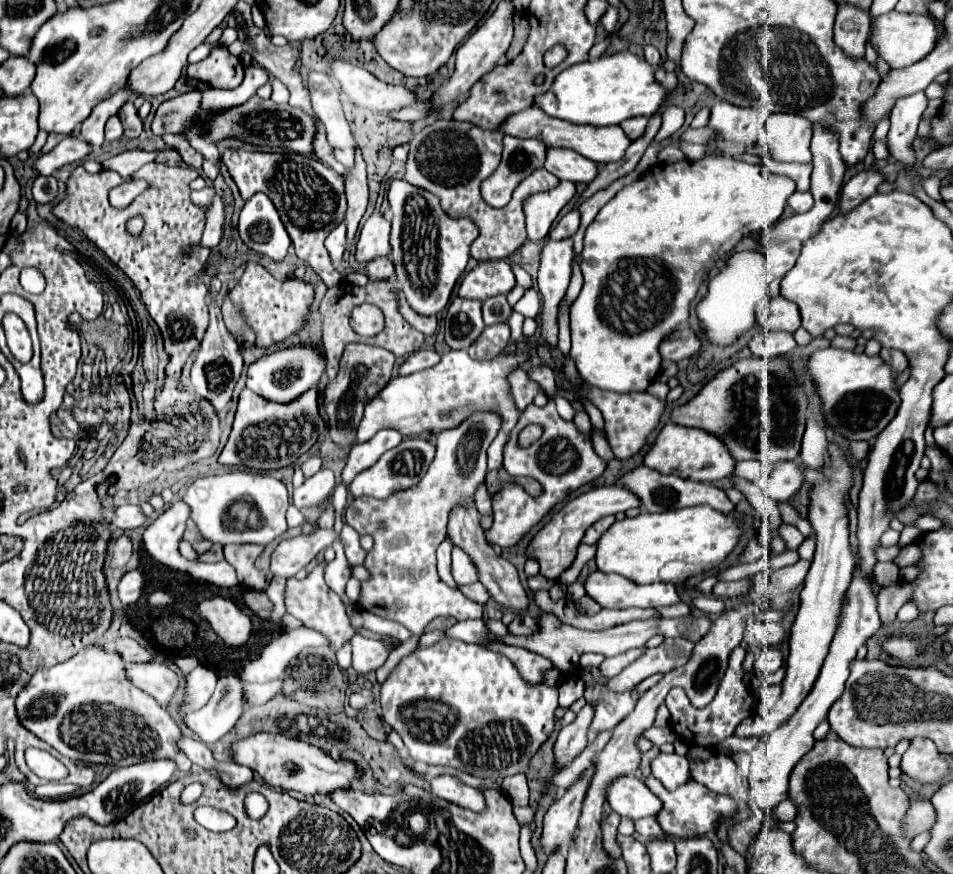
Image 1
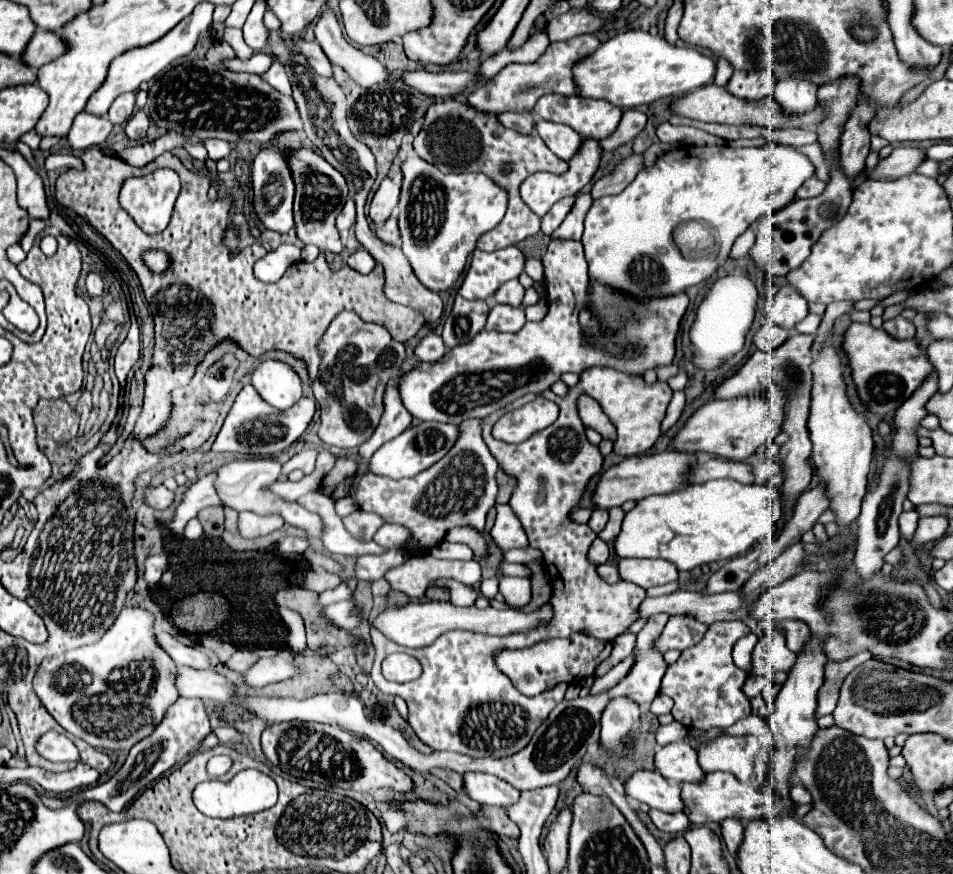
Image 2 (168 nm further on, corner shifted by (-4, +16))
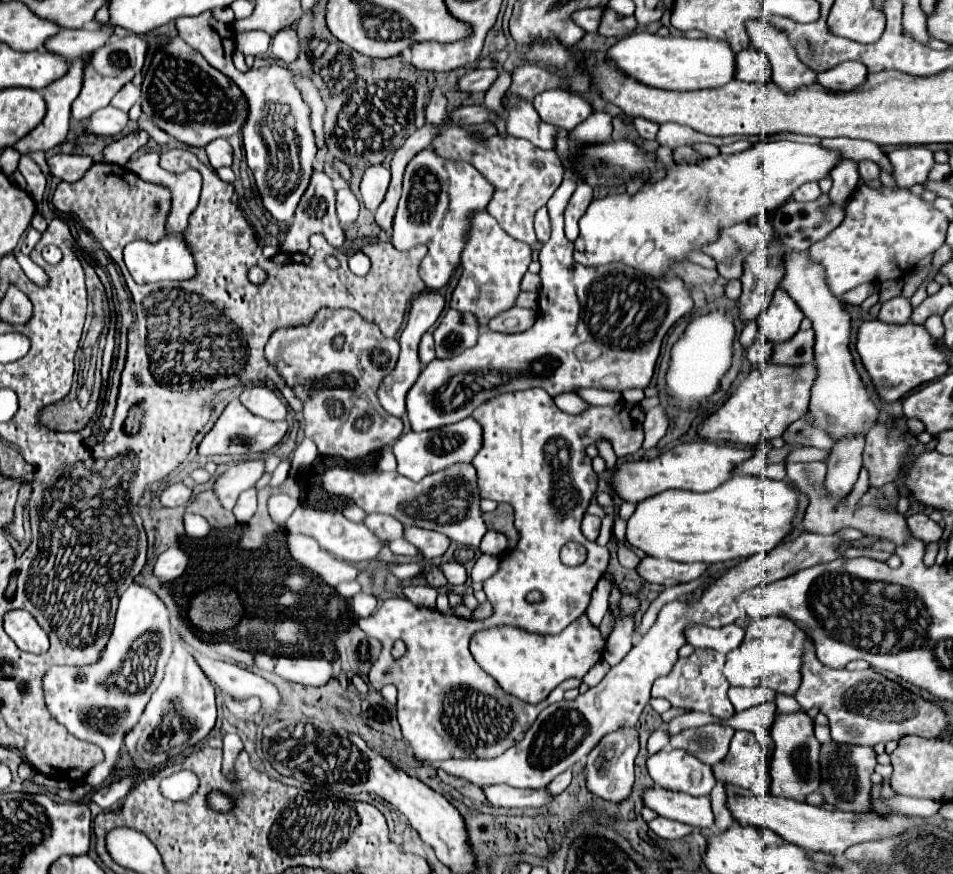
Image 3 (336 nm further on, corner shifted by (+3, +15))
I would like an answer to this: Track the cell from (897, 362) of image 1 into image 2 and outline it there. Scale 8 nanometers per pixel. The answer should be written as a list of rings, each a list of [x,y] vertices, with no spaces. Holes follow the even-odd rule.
[[[901,316],[883,322],[883,330],[889,336],[897,338],[897,340],[911,340],[911,338],[915,338],[915,326],[913,326],[913,322],[911,320],[905,320]]]

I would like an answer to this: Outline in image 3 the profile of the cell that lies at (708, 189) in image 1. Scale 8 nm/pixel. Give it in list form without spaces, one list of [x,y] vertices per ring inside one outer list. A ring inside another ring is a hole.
[[[760,141],[742,153],[718,155],[702,161],[702,165],[672,165],[664,181],[640,189],[634,197],[622,193],[594,199],[580,219],[580,235],[574,241],[574,259],[582,265],[604,265],[620,261],[634,269],[646,271],[652,277],[670,275],[670,265],[674,261],[682,261],[688,251],[696,251],[698,245],[714,241],[720,229],[732,223],[754,219],[760,213],[765,214],[784,205],[800,185],[828,177],[840,159],[840,151],[830,151],[822,145]]]

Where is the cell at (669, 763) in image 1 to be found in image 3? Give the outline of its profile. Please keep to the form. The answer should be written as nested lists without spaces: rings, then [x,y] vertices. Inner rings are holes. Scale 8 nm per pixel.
[[[662,749],[660,753],[652,755],[648,759],[648,773],[654,779],[656,785],[660,785],[662,789],[670,789],[670,791],[682,791],[694,797],[700,795],[710,795],[712,787],[716,785],[714,773],[710,765],[704,765],[700,759],[696,759],[694,755],[682,751],[682,749]]]

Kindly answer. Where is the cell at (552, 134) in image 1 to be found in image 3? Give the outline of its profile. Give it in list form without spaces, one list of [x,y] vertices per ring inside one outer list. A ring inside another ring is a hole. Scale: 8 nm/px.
[[[564,89],[542,91],[534,97],[532,103],[542,121],[568,131],[572,131],[592,113],[592,105],[584,97]]]

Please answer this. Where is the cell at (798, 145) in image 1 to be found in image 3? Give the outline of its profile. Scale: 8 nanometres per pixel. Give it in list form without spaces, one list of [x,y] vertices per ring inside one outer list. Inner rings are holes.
[[[768,19],[748,21],[746,29],[748,29],[750,43],[762,49],[770,57],[774,69],[774,81],[780,89],[792,93],[800,85],[810,85],[816,81],[816,71],[808,69],[798,59],[798,53],[792,41],[788,39],[788,35],[784,35],[784,31],[768,23]]]

